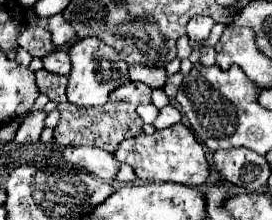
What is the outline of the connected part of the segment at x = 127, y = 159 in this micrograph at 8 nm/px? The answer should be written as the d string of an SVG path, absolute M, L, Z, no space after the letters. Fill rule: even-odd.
M177 123L163 131L155 131L153 135L141 133L139 137L125 139L117 147L115 157L119 163L131 165L135 169L135 175L141 181L179 183L179 185L187 185L187 187L201 187L209 179L209 163L207 163L205 151L203 151L201 143L195 139L195 135L189 131L189 127L183 123Z

